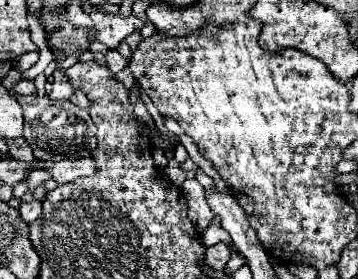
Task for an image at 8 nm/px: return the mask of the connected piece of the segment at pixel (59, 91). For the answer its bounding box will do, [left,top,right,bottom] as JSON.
[47,68,75,100]

